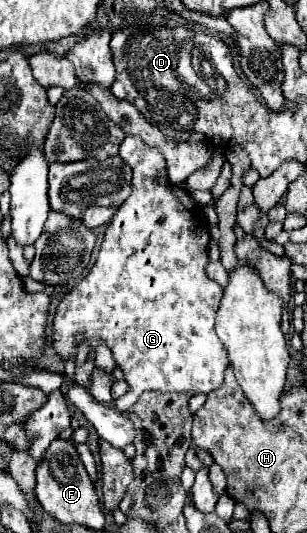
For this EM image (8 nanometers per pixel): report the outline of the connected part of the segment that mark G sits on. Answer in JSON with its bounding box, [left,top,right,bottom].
[52,137,230,413]

